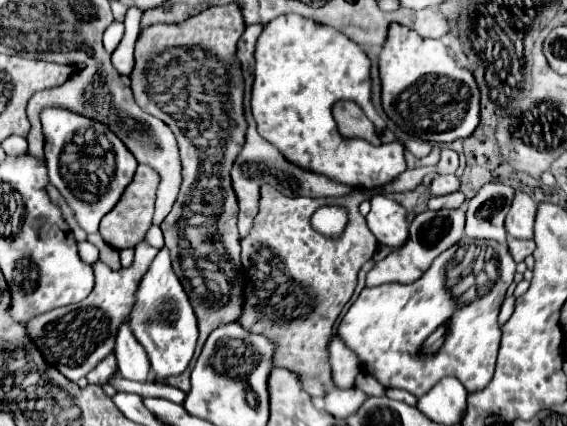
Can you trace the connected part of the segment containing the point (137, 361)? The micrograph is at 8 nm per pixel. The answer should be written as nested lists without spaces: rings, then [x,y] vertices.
[[[121,325],[121,327],[119,327],[117,345],[115,345],[115,357],[117,357],[119,373],[121,373],[125,379],[139,381],[139,383],[149,381],[151,369],[149,369],[147,353],[145,353],[145,349],[141,349],[141,345],[135,341],[133,331],[129,329],[129,325]]]

